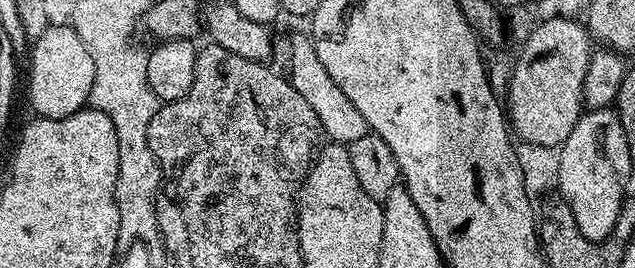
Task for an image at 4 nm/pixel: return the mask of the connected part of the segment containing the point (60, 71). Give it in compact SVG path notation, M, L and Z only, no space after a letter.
M56 22L48 26L44 33L34 40L30 48L32 65L28 68L28 100L37 117L66 118L70 114L79 112L88 104L90 86L94 86L94 58L90 58L90 50L86 50L86 42L74 34L72 28Z

